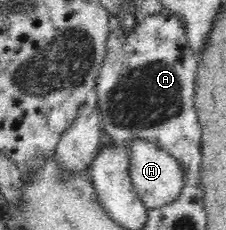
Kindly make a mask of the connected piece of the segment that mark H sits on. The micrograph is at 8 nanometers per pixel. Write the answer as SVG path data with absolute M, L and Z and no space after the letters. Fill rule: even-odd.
M136 139L129 146L129 159L133 189L148 210L164 207L180 197L184 187L184 170L167 151L160 149L151 141Z

